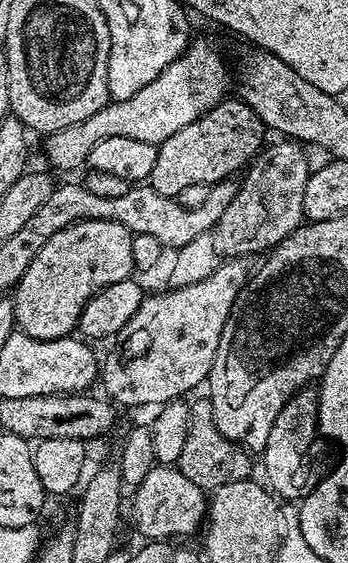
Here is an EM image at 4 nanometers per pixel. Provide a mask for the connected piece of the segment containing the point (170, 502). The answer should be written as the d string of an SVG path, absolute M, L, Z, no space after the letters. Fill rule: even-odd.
M156 465L149 469L149 473L134 488L135 500L131 503L131 511L135 514L135 527L147 541L175 541L178 535L191 535L204 526L205 516L208 511L208 496L204 488L193 485L185 473L181 473L175 465Z

